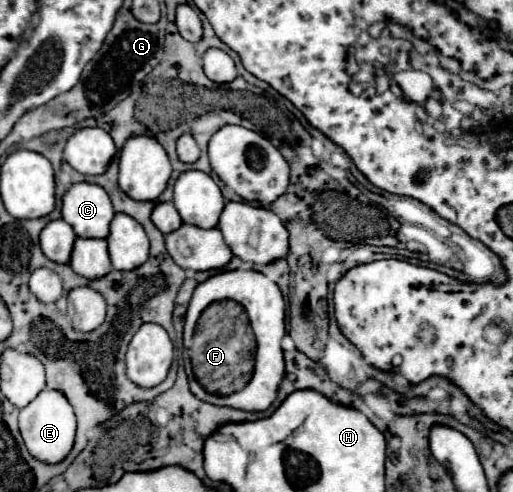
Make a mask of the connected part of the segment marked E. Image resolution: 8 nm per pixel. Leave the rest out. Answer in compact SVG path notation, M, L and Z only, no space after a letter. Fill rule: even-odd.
M43 389L27 407L19 413L19 429L23 435L23 441L33 457L45 463L57 463L61 461L73 447L75 439L75 411L69 403L69 399L55 389Z

